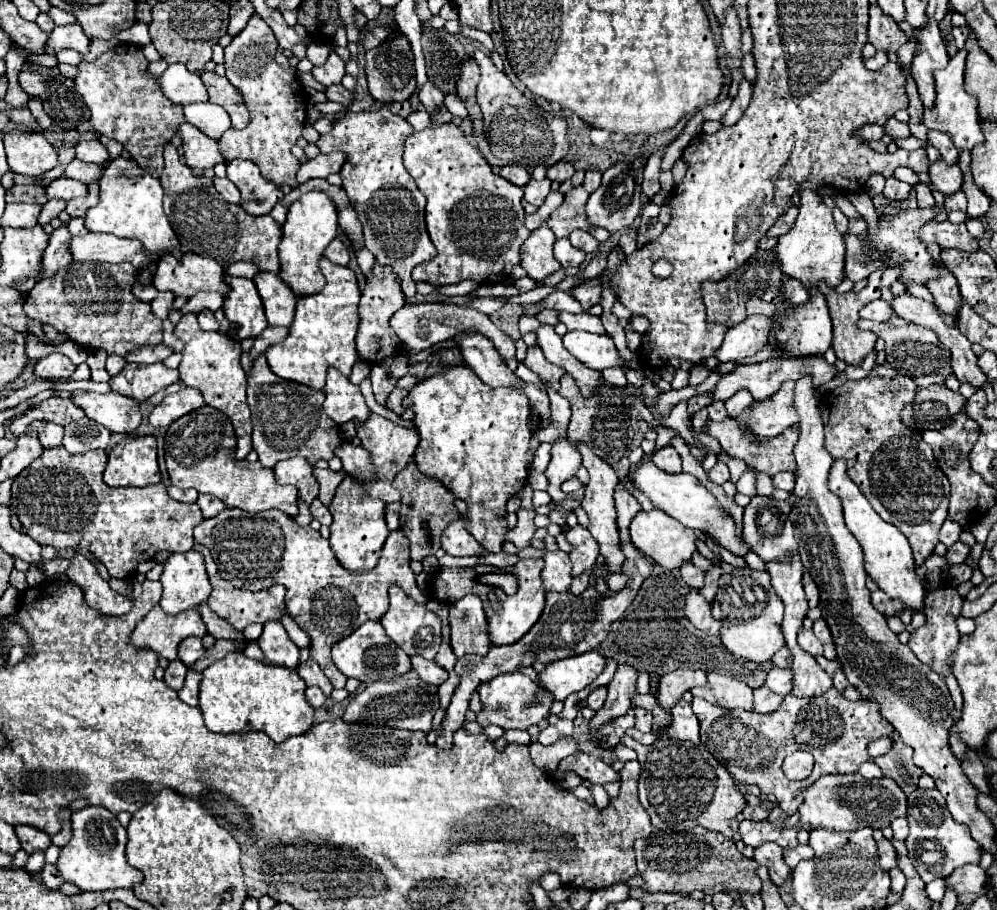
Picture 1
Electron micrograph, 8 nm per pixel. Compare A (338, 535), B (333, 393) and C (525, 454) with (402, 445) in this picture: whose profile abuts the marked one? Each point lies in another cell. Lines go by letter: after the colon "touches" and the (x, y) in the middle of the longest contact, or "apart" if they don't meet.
A: touches (368, 493)
B: touches (364, 421)
C: touches (418, 442)

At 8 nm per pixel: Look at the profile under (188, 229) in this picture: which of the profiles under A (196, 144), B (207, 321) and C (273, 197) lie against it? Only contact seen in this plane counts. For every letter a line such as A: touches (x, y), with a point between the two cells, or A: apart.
A: touches (185, 162)
B: apart
C: touches (251, 213)

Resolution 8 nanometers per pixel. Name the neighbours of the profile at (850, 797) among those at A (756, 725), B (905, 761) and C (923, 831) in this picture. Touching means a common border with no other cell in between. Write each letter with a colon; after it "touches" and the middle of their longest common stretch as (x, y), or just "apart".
A: touches (817, 779)
B: touches (896, 783)
C: touches (906, 805)

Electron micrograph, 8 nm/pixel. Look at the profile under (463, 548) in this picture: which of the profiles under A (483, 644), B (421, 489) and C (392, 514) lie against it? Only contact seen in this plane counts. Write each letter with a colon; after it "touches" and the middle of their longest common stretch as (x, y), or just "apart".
A: apart
B: touches (446, 527)
C: apart

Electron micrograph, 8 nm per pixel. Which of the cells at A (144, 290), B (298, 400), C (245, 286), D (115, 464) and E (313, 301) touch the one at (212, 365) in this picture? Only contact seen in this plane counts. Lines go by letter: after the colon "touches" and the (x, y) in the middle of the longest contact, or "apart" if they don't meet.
A: apart
B: touches (249, 411)
C: touches (231, 339)
D: apart
E: apart

